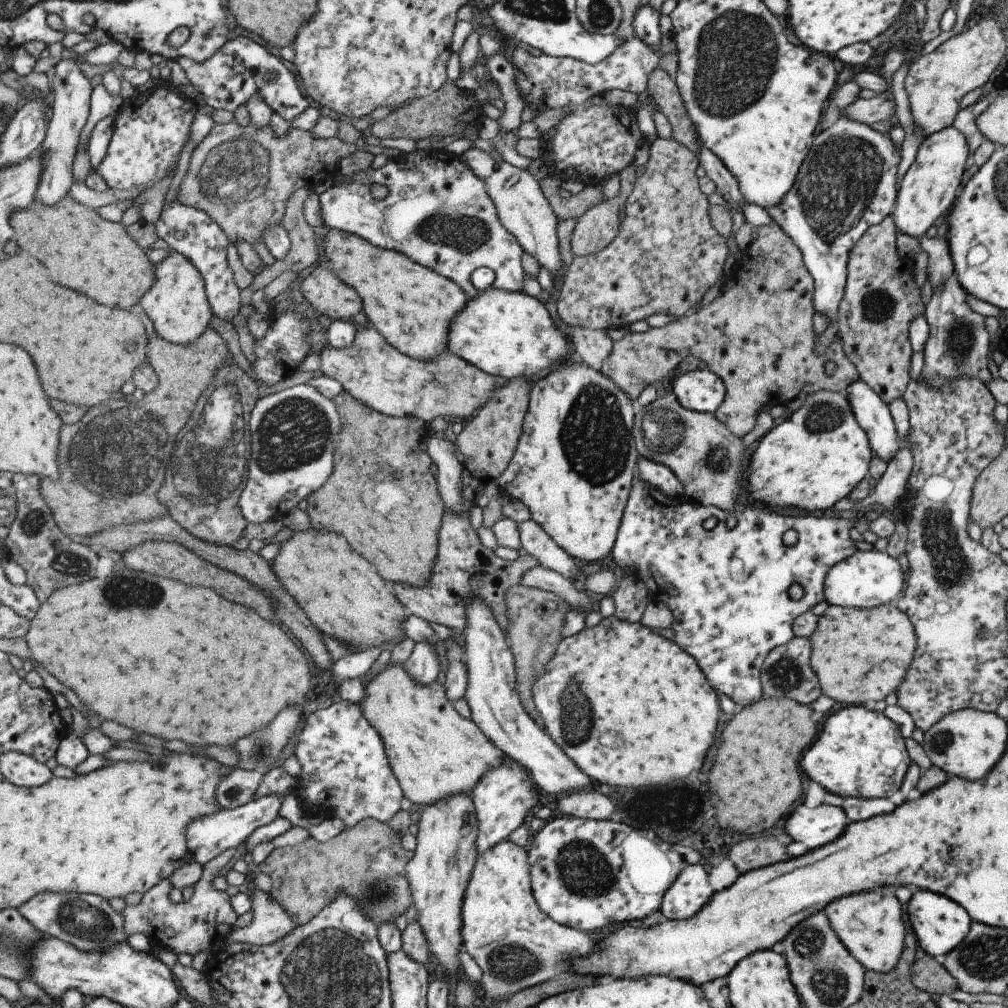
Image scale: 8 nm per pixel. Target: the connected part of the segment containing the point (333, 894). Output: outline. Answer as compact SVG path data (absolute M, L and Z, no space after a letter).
M368 817L361 820L357 826L346 828L329 842L319 842L317 838L309 837L305 842L294 846L274 849L258 866L258 870L266 872L272 880L272 897L287 910L296 926L305 925L316 918L321 911L339 898L339 894L349 894L361 906L361 910L376 922L377 926L394 919L409 910L413 905L412 890L407 878L407 866L412 862L414 852L398 850L401 838L389 824Z

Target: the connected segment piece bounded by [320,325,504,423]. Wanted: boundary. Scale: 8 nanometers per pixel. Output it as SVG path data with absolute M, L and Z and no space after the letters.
M370 325L359 330L351 346L343 350L328 346L320 356L320 371L326 377L341 382L345 391L361 403L371 406L383 415L415 417L426 423L439 416L459 416L468 420L477 408L483 408L495 398L499 386L504 383L449 350L443 352L437 362L411 358L393 347L377 328Z

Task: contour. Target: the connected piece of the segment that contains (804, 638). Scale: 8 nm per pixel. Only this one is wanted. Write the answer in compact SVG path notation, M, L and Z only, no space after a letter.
M810 611L801 614L797 620L793 620L793 635L785 646L777 646L767 652L764 657L763 664L761 664L761 690L763 690L763 697L770 698L791 698L799 704L811 704L819 694L819 684L809 668L809 658L811 658L811 642L808 638L813 634L815 626L817 626L817 616Z

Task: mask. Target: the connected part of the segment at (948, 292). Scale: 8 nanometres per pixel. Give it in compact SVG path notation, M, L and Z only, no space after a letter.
M949 276L931 296L921 315L927 326L929 337L923 350L923 366L915 378L925 386L941 388L953 378L977 378L987 386L994 372L994 365L987 358L990 336L984 328L985 315L973 312L967 303L967 292L958 284L956 277Z

